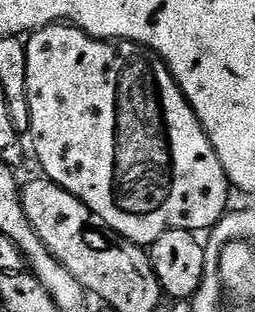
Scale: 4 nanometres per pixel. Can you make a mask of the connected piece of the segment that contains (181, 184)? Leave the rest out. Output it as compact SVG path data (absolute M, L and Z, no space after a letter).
M54 24L52 26L45 26L42 30L35 30L28 35L25 42L25 51L27 52L27 100L29 101L29 129L27 131L28 137L33 137L33 150L37 153L37 162L42 166L44 177L48 178L50 182L54 182L56 186L63 187L67 192L71 192L71 196L75 196L93 215L97 217L100 222L106 222L117 234L126 238L127 241L133 242L136 246L142 248L152 247L155 240L159 240L159 236L163 236L168 230L188 230L190 232L208 231L210 228L217 225L221 218L227 213L225 205L229 202L229 190L231 191L231 183L229 177L225 175L223 164L219 164L219 156L215 152L215 148L211 144L211 140L203 132L203 128L199 124L199 120L195 116L195 112L191 108L191 104L183 96L181 86L175 79L173 73L165 67L165 63L153 53L152 50L146 50L144 46L139 46L135 42L123 42L120 40L106 40L103 38L92 38L90 34L84 34L77 26L70 26L68 24Z

